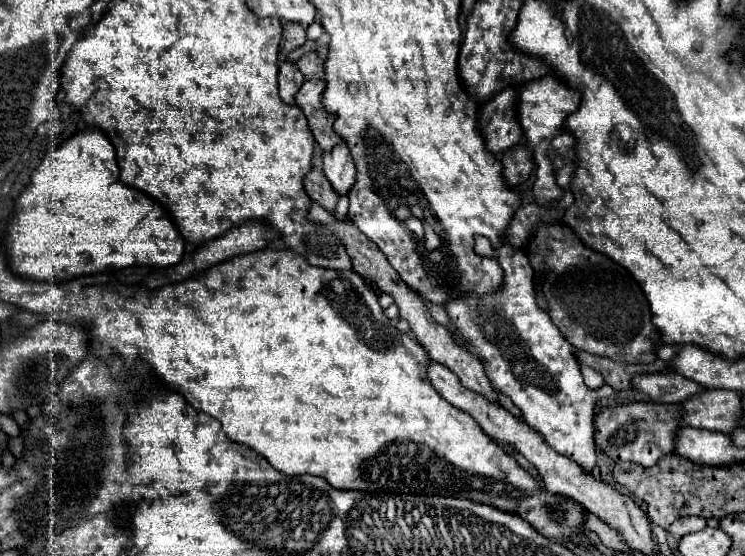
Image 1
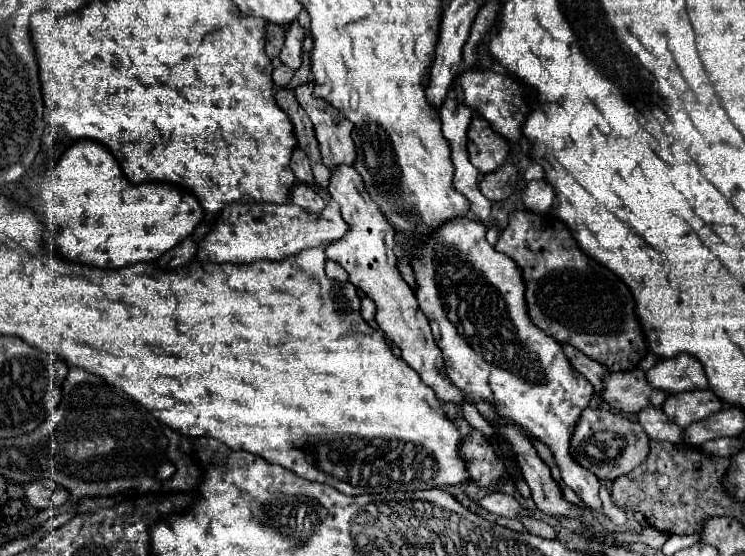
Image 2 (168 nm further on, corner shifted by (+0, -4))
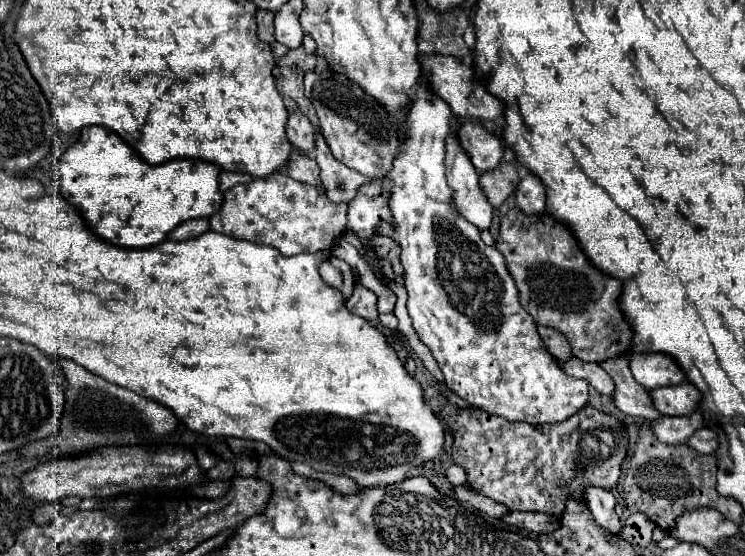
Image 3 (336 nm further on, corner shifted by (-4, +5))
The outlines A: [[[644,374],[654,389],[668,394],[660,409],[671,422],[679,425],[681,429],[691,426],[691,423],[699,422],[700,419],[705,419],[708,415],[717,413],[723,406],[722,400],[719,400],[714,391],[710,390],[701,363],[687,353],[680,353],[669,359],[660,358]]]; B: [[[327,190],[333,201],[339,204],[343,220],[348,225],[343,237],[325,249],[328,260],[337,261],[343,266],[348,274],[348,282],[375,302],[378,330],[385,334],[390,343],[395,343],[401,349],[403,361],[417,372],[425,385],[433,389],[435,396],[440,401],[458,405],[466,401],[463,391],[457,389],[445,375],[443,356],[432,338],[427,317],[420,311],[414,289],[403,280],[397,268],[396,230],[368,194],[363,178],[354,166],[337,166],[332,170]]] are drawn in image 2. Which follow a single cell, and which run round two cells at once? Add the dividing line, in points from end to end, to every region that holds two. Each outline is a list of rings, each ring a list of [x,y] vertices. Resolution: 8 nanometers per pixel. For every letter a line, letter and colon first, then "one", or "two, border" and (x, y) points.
A: two, border (709, 389), (699, 388), (670, 392), (668, 394)
B: one

